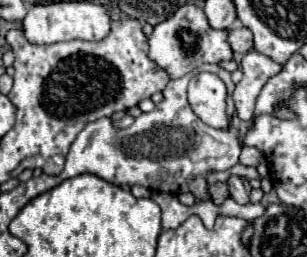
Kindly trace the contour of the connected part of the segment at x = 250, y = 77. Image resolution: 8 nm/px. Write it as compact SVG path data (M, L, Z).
M250 50L242 58L240 68L244 72L244 78L242 78L242 82L234 90L234 102L236 102L238 118L240 120L250 120L254 116L254 102L256 102L260 90L284 66L274 62L272 58L256 52L256 50Z

